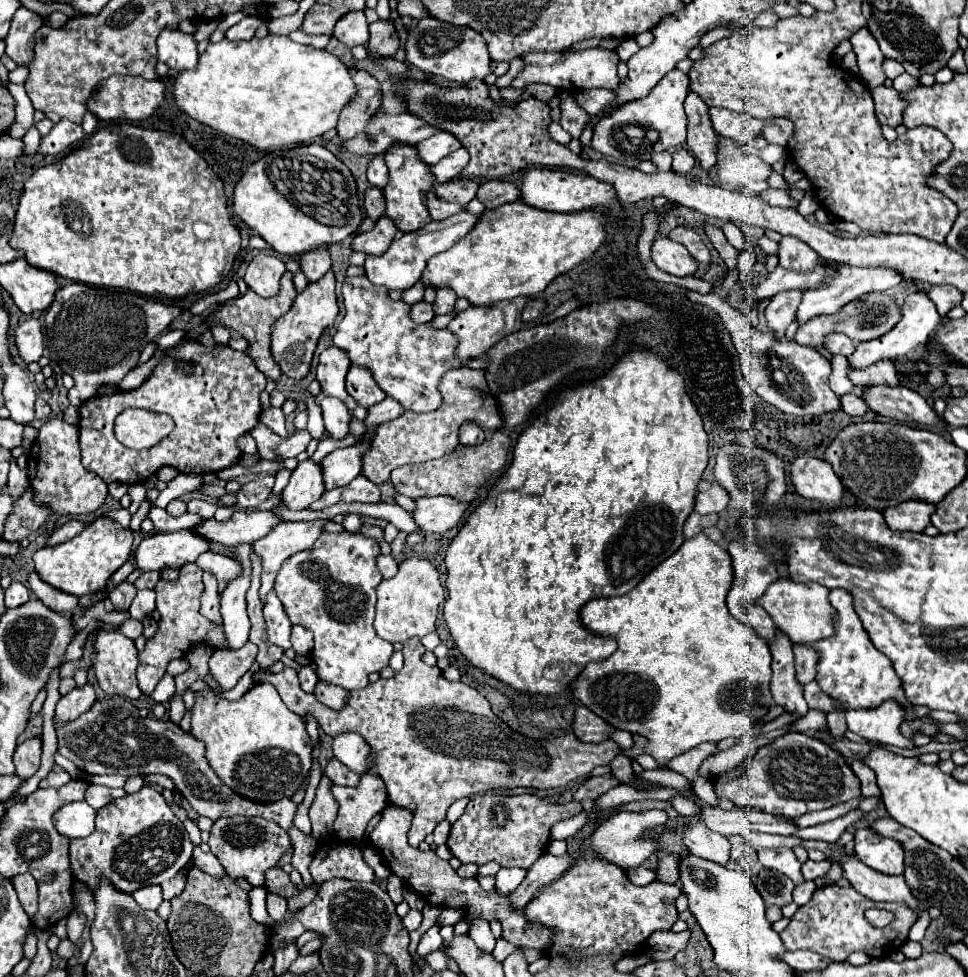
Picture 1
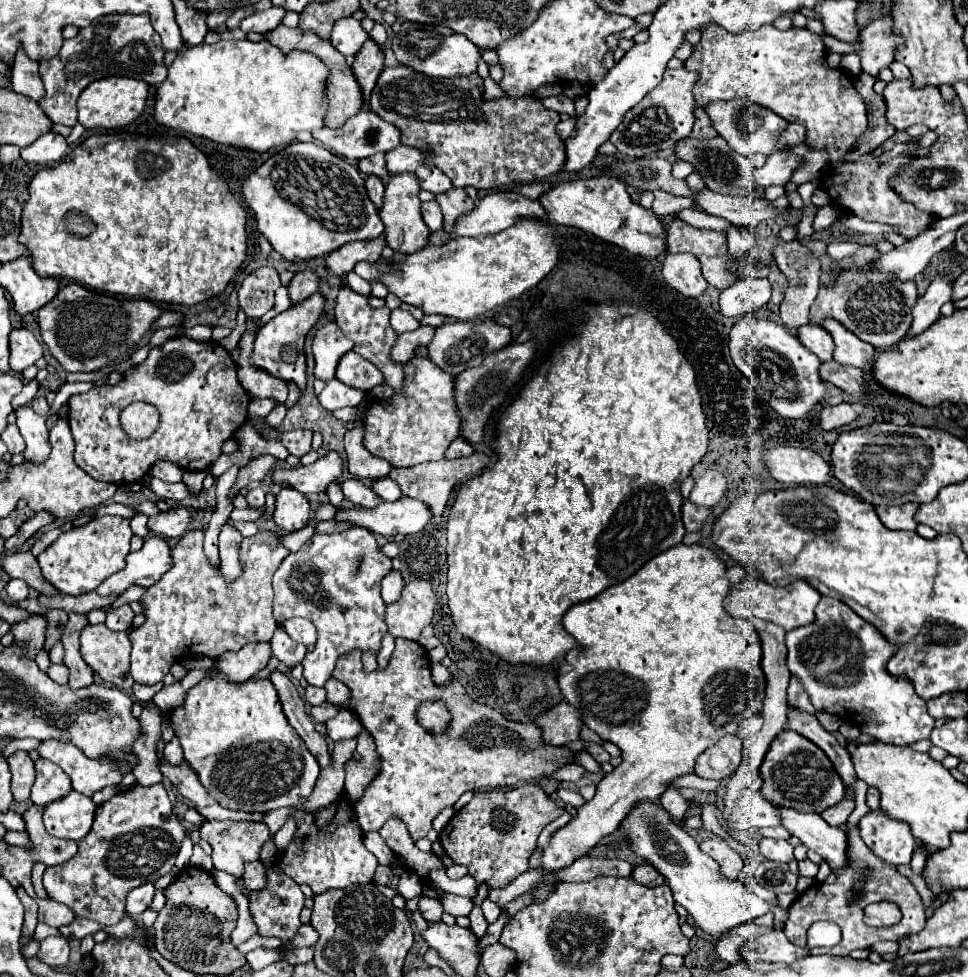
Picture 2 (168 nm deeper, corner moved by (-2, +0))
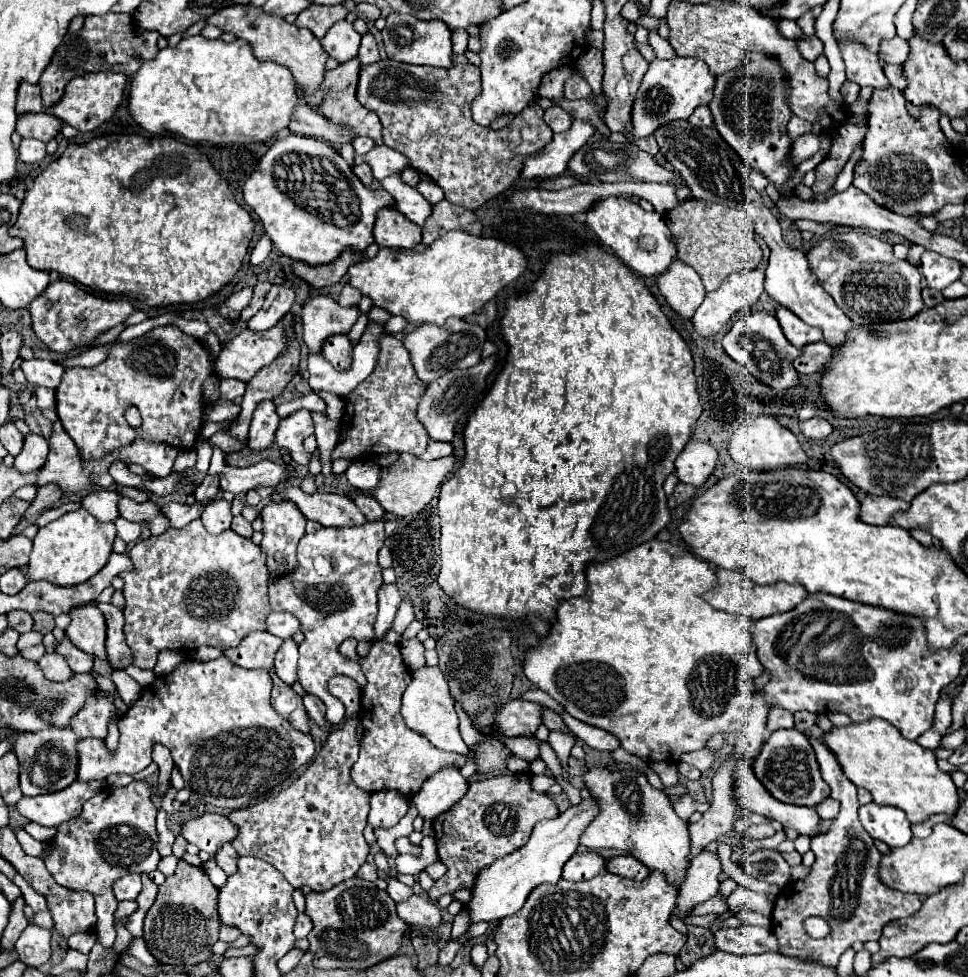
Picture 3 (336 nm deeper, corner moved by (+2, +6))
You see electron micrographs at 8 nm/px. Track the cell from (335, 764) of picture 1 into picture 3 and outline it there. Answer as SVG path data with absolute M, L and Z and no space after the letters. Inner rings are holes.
M271 669L271 679L273 679L273 691L271 691L271 705L273 709L289 719L289 723L303 731L303 733L309 733L309 717L307 717L307 711L303 707L303 699L301 695L297 695L291 687L287 687L279 677L277 673Z

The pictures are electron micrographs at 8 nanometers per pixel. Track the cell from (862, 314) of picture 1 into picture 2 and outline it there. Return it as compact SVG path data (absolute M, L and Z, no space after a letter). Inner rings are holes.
M867 247L857 251L857 255L853 255L851 259L839 261L839 267L843 269L837 273L835 285L831 289L819 289L819 295L811 305L811 325L819 325L823 319L835 319L843 323L843 327L853 331L859 339L871 343L875 349L891 347L903 339L911 325L911 307L917 301L915 281L901 283L881 273L857 273L853 269L855 265L865 265L875 257L879 257L879 253Z

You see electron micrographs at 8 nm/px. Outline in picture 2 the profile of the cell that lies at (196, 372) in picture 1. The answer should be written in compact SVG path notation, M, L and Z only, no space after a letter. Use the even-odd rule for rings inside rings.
M189 337L169 339L165 345L151 349L149 357L137 367L137 371L133 375L125 375L119 385L95 387L89 393L73 395L69 399L67 405L69 405L69 425L75 437L75 463L81 469L85 469L93 479L117 485L131 485L141 481L157 461L177 463L183 471L205 471L211 463L219 459L223 443L247 421L249 401L251 395L243 391L237 379L237 365L233 363L227 349L223 349L219 343L213 341L199 343ZM135 401L151 403L161 413L159 429L145 441L129 439L119 425L119 413L123 411L123 407Z

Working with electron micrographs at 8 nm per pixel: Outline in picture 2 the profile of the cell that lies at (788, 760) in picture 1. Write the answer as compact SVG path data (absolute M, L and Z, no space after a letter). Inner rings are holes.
M781 731L761 765L761 775L763 775L763 787L761 795L769 803L775 803L779 807L803 811L803 813L823 813L825 809L837 805L847 797L847 787L843 779L839 779L839 773L835 767L831 767L831 761L815 743L809 739L803 739L795 731Z

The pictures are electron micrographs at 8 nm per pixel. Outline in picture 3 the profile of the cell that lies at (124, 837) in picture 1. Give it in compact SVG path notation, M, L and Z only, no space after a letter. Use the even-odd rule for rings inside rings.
M133 781L127 787L105 787L83 805L83 813L79 813L75 821L59 825L51 853L45 857L45 867L59 885L93 893L99 919L97 941L105 949L113 947L117 935L113 927L117 899L111 885L127 873L155 871L161 859L155 847L155 815L157 809L153 803L153 789L145 781Z

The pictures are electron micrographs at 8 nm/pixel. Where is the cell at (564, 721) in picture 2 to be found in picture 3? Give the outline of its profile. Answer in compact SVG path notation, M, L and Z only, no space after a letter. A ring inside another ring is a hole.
M523 699L501 703L493 717L493 725L507 737L533 735L541 725L541 705Z

